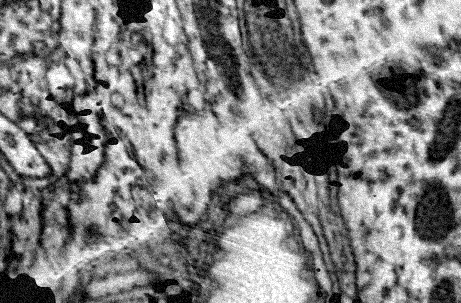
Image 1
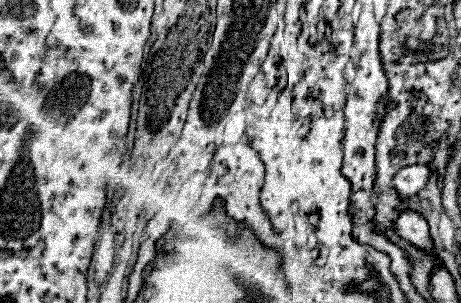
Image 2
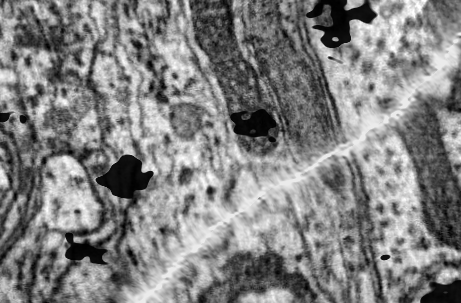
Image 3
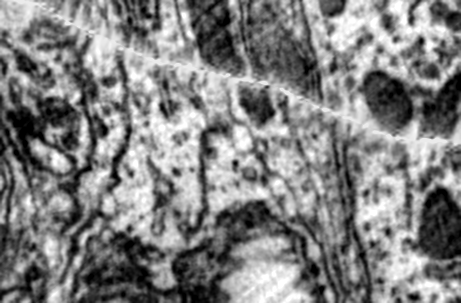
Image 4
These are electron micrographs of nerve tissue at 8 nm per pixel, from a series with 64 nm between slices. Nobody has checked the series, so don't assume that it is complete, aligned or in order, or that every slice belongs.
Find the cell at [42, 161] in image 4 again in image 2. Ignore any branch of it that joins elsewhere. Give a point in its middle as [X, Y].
[407, 182]

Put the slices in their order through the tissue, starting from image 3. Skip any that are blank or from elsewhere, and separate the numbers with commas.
3, 2, 4, 1

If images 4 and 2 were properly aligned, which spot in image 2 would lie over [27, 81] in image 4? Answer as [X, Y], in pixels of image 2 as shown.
[448, 97]

